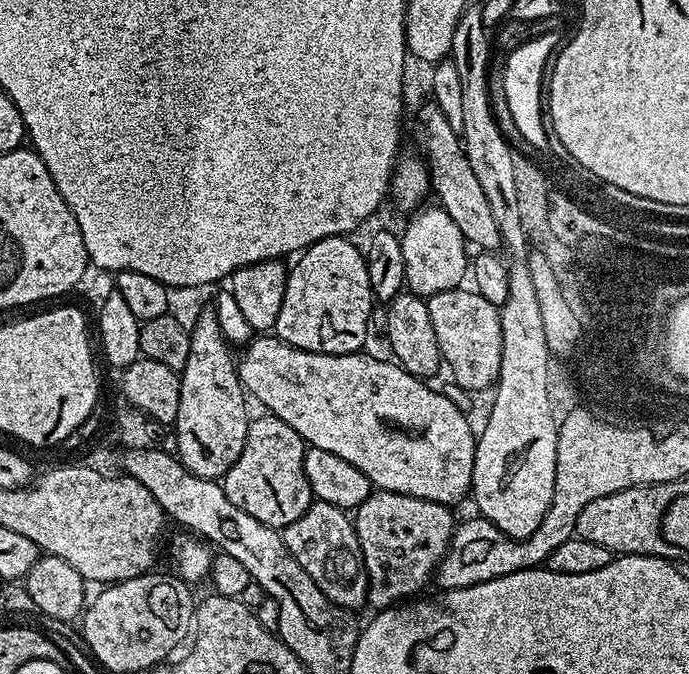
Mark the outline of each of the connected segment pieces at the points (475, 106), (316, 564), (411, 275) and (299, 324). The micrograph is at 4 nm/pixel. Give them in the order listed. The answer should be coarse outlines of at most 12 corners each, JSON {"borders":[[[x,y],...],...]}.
{"borders":[[[469,6],[458,133],[508,251],[496,397],[471,499],[524,540],[554,498],[558,417],[508,145]],[[317,499],[286,550],[339,608],[368,599],[355,523]],[[439,206],[400,236],[407,291],[461,287],[470,248]],[[322,238],[288,268],[274,332],[360,352],[374,297],[365,253]]]}

